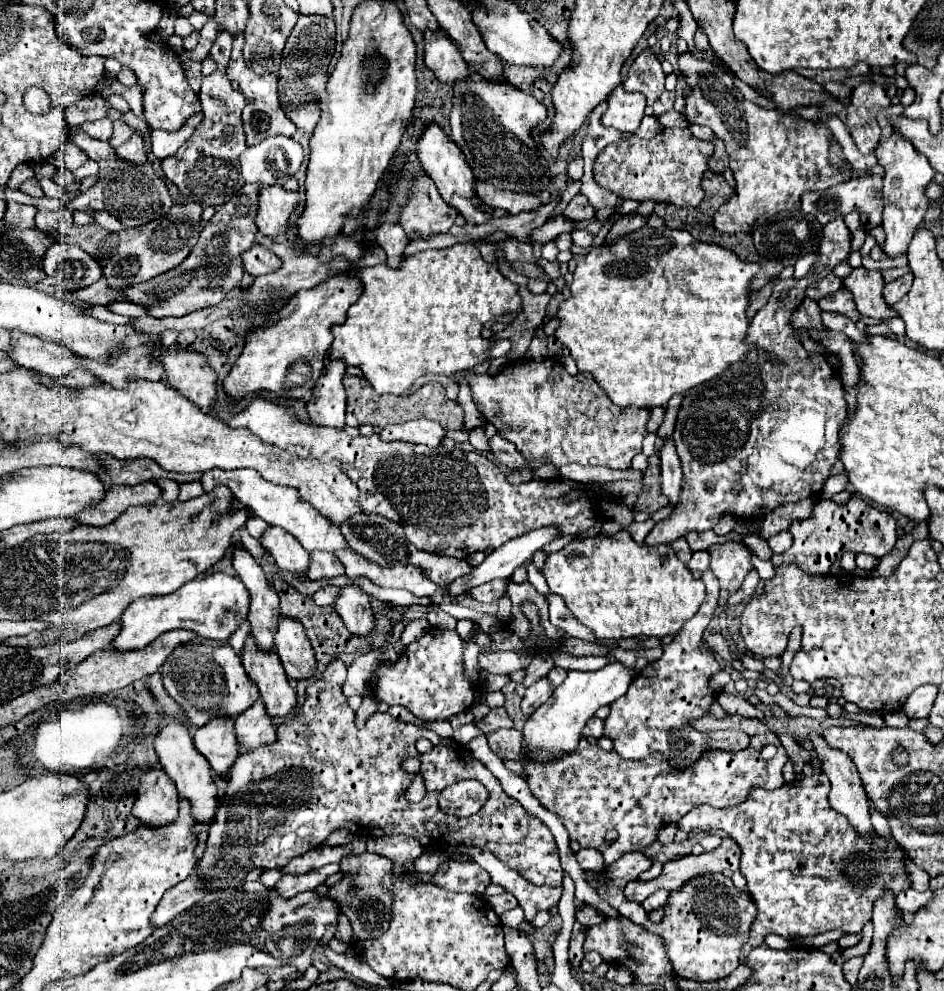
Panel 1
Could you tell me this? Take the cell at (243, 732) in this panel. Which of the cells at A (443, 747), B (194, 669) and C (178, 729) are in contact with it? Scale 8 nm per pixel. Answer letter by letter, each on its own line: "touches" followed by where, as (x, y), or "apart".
A: touches (265, 744)
B: touches (247, 708)
C: apart

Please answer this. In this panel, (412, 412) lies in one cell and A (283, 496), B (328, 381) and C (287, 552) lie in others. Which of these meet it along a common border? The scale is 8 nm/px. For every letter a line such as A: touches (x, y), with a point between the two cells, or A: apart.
A: apart
B: touches (346, 401)
C: apart

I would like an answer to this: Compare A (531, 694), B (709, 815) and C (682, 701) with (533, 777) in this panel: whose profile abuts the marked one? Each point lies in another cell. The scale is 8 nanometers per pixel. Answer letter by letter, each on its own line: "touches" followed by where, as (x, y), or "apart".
A: apart
B: touches (735, 804)
C: touches (697, 758)

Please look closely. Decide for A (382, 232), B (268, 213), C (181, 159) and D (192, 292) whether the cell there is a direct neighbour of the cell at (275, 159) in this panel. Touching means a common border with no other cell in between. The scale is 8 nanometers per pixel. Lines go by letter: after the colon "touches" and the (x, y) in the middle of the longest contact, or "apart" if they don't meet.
A: apart
B: touches (271, 185)
C: touches (239, 166)
D: touches (253, 183)

